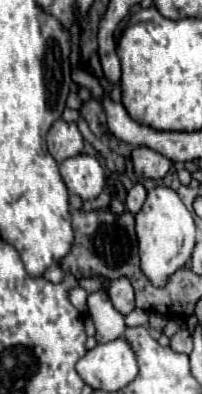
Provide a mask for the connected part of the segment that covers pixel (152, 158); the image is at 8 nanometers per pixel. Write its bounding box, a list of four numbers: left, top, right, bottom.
[132,147,172,179]

